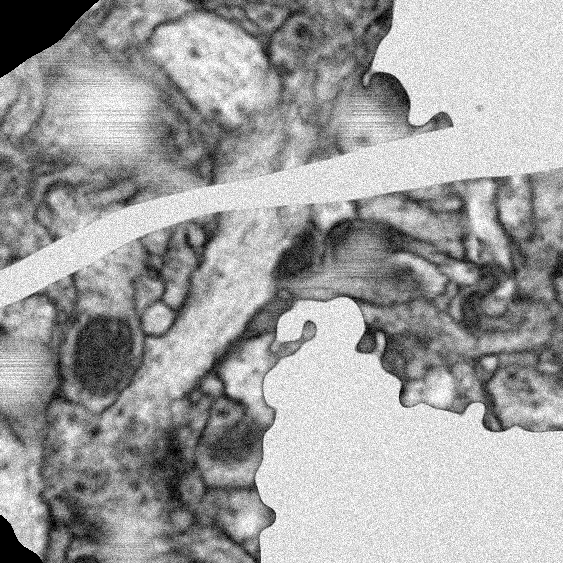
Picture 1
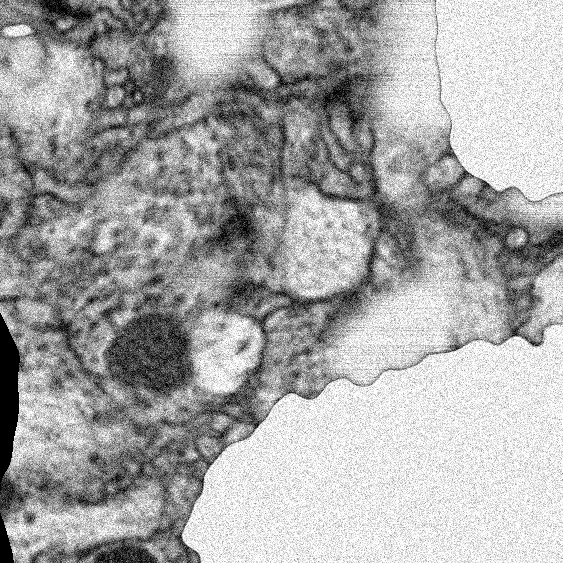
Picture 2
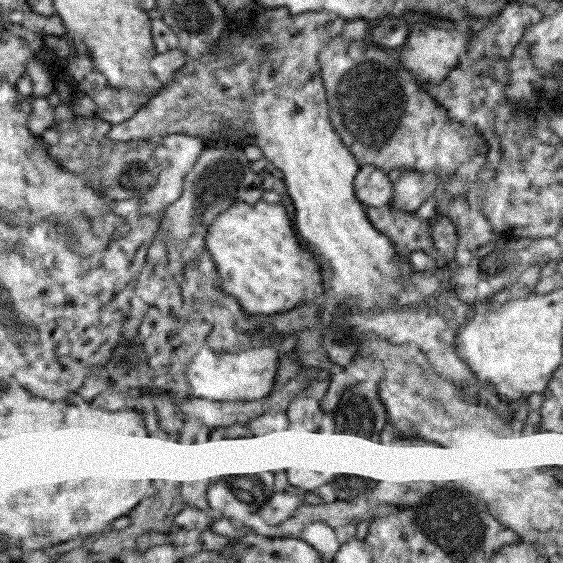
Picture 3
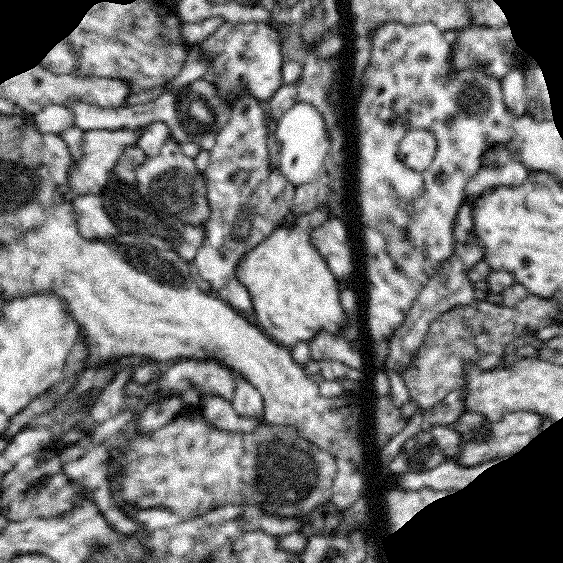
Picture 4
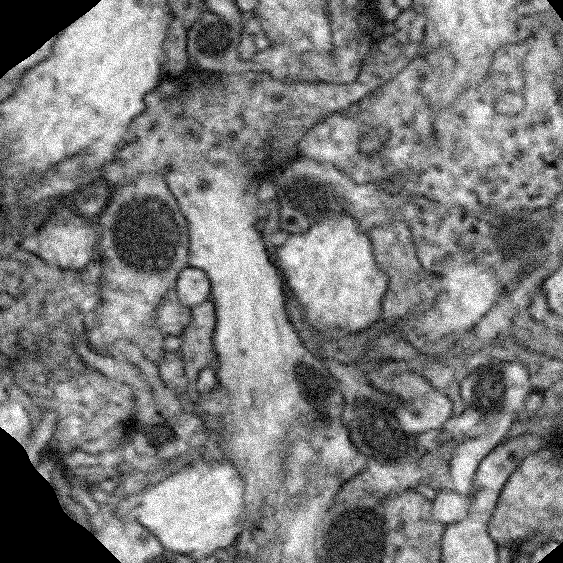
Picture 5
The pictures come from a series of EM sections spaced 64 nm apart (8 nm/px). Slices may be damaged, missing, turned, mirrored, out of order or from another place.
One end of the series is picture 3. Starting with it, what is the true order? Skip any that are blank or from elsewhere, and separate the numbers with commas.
3, 5, 1, 4, 2

